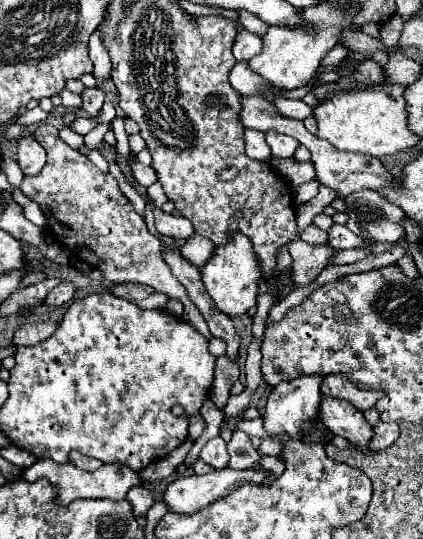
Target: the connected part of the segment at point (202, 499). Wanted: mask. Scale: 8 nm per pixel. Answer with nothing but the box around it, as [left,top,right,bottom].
[162,469,266,515]

